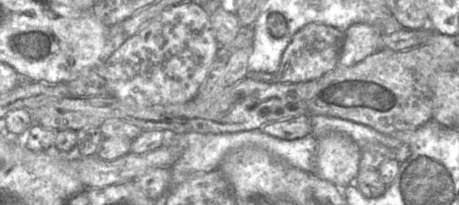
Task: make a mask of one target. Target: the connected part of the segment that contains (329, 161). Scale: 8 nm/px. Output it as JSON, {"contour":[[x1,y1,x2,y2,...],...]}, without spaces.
{"contour":[[330,132,317,141,314,173,340,189,353,184,360,170,359,145,341,132]]}

